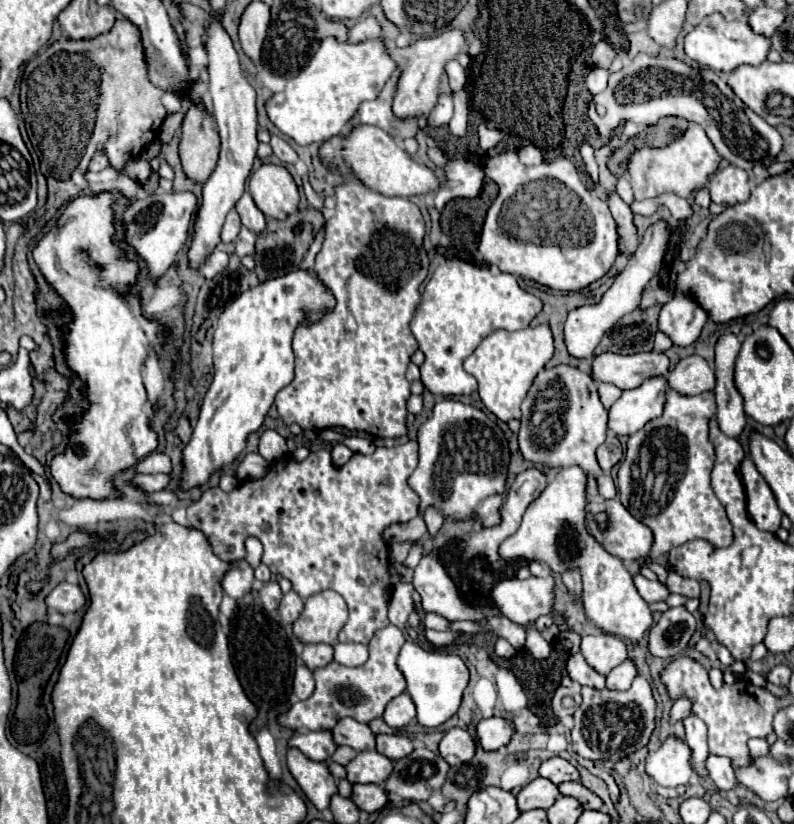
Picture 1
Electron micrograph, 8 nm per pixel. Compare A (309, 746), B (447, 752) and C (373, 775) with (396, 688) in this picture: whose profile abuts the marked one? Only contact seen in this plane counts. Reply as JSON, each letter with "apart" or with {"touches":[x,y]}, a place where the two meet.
{"A":{"touches":[312,730]},"B":"apart","C":"apart"}

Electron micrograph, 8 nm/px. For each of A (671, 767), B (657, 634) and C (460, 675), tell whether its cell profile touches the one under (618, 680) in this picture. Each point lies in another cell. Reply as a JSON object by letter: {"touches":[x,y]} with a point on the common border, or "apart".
{"A":"apart","B":"apart","C":"apart"}

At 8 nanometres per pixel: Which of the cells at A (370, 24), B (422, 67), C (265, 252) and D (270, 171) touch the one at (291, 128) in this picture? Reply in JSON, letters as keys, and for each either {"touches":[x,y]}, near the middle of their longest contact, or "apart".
{"A":{"touches":[362,41]},"B":{"touches":[392,59]},"C":"apart","D":"apart"}

